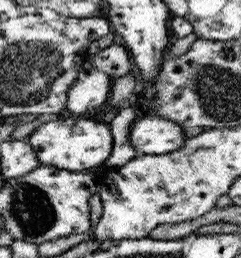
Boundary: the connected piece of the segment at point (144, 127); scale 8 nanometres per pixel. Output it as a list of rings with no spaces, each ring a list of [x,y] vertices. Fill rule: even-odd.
[[[141,115],[130,126],[130,145],[144,155],[165,155],[184,146],[184,129],[174,120]]]

